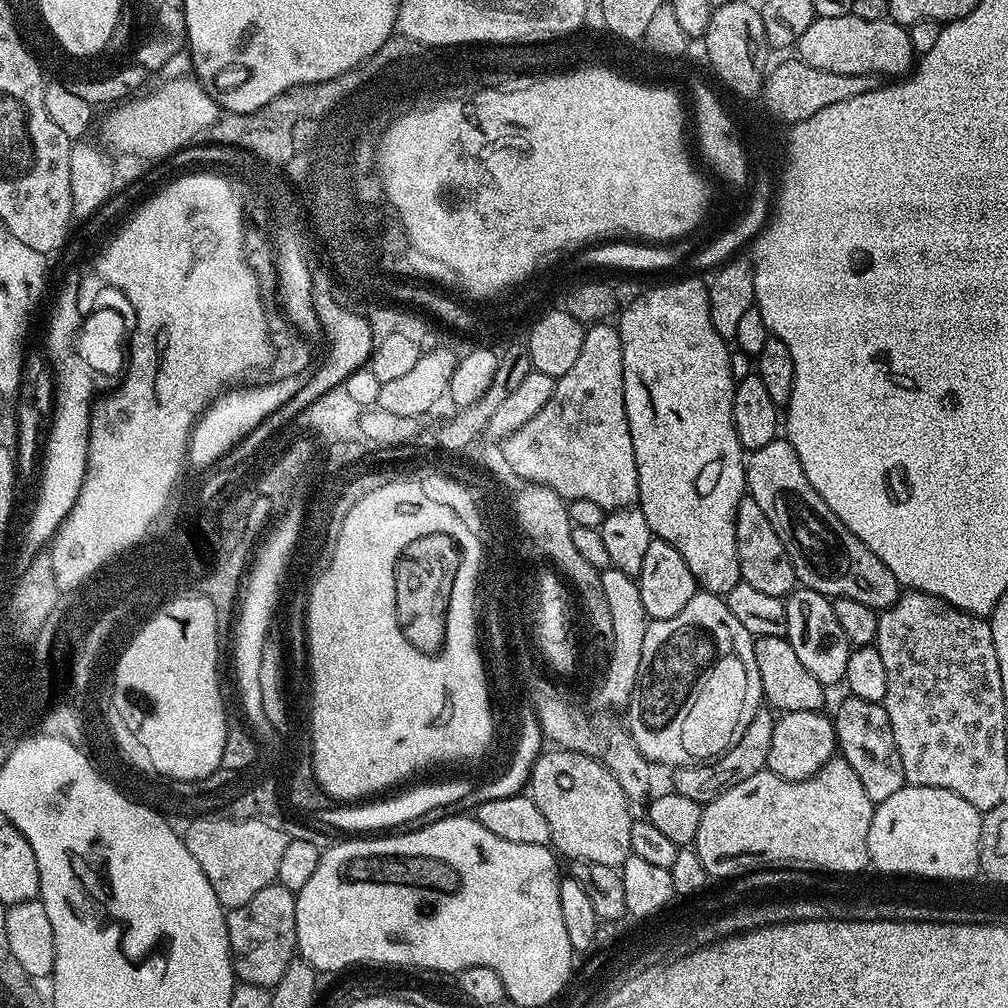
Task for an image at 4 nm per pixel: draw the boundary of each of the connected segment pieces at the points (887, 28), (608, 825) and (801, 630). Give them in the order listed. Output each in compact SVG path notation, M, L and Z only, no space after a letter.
M817 18L810 30L802 34L795 51L818 70L830 70L834 74L862 74L877 78L900 78L914 68L914 53L908 37L908 28L894 21L866 22L866 18Z
M550 748L543 751L534 762L530 795L538 810L542 810L542 818L550 822L551 847L561 857L569 856L572 862L582 864L599 862L602 866L620 868L626 862L626 858L633 855L630 832L634 815L628 809L628 795L624 793L622 786L618 786L618 778L614 778L612 771L604 767L599 760L568 749Z
M797 586L788 593L784 601L786 610L786 639L794 646L794 654L802 661L802 666L818 678L825 686L840 684L846 674L846 662L850 658L853 645L849 644L838 617L834 615L834 606L829 597L803 586Z

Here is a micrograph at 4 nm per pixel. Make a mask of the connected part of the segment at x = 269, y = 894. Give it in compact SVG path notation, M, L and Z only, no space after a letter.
M272 883L246 906L238 906L227 913L228 941L232 951L232 970L239 983L273 989L294 963L296 951L296 893L286 890L286 886Z

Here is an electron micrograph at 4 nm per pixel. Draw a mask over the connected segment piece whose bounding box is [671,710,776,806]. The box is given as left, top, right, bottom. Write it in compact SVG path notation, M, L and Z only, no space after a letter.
M768 710L754 714L746 734L742 734L742 738L738 738L736 745L728 749L723 756L717 756L711 762L681 767L677 771L680 773L673 778L671 787L678 794L686 794L686 798L694 798L694 802L703 806L714 798L726 794L726 790L730 790L730 786L738 786L738 782L746 782L746 778L754 778L754 774L765 771L770 754L770 738L774 734L776 725L776 720L771 714L773 715Z

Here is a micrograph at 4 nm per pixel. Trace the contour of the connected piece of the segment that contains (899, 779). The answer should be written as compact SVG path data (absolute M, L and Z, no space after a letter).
M851 694L845 695L845 697L832 716L832 725L836 731L836 746L839 755L843 756L846 762L850 762L854 774L858 774L873 805L878 805L886 798L890 798L890 794L898 794L898 790L902 790L906 786L902 770L902 757L898 754L898 746L894 746L894 730L890 726L890 714L886 714L883 703L863 700Z

